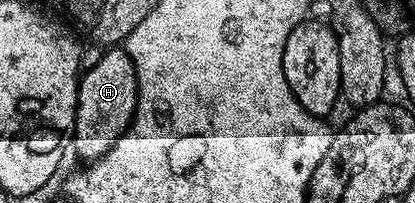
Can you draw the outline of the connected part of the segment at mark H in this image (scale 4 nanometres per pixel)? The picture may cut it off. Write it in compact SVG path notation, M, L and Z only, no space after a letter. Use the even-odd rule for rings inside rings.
M104 49L101 60L93 68L82 71L75 105L74 137L79 137L79 150L90 156L102 155L109 149L135 117L139 85L135 79L135 65L126 49Z

